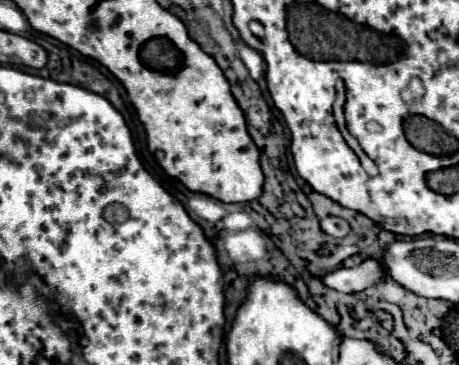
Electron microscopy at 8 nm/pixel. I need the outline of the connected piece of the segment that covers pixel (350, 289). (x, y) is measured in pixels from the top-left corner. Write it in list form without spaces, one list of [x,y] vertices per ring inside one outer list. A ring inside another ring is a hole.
[[[365,259],[361,265],[353,269],[337,269],[331,271],[329,277],[323,277],[323,285],[341,293],[357,293],[367,287],[379,285],[385,277],[383,265],[377,259]],[[333,273],[333,277],[331,277]]]

